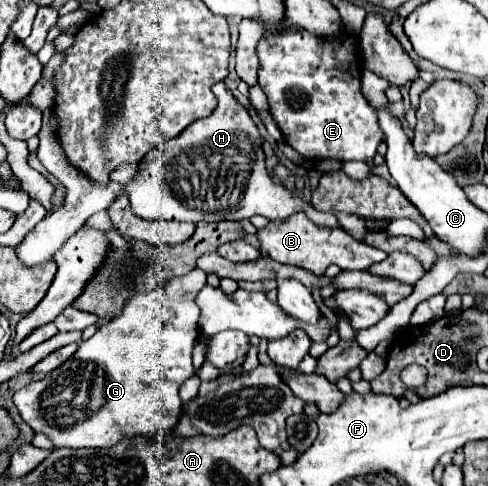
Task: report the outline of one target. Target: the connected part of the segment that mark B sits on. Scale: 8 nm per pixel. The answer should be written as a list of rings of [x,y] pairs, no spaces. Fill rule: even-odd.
[[[297,212],[287,220],[271,220],[263,230],[257,232],[257,238],[261,240],[261,248],[273,260],[305,268],[317,276],[323,276],[331,264],[337,264],[341,270],[369,270],[369,266],[387,258],[383,250],[357,242],[351,234],[345,234],[345,230],[341,228],[313,224],[303,212]]]

